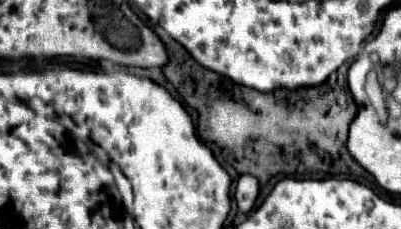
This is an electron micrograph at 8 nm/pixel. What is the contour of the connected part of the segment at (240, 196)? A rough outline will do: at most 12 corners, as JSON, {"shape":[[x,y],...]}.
{"shape":[[241,176],[235,188],[239,212],[249,212],[259,194],[255,176]]}

